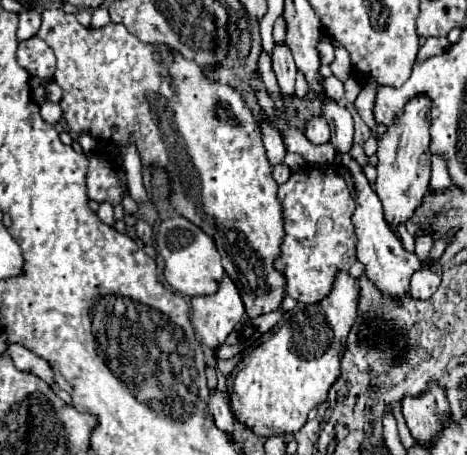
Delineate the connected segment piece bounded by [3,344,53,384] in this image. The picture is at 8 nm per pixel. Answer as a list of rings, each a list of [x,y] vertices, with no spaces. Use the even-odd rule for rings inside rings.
[[[9,344],[3,354],[11,356],[15,368],[19,368],[19,370],[23,370],[23,372],[31,372],[31,374],[39,376],[41,380],[45,380],[47,384],[53,384],[51,366],[47,366],[47,362],[43,362],[43,358],[39,358],[37,354],[31,354],[31,350],[27,350],[25,346]]]

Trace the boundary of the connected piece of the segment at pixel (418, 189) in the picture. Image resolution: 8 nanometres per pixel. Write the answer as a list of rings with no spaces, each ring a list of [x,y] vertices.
[[[415,96],[413,100],[409,100],[405,104],[405,112],[403,116],[399,116],[387,130],[387,134],[381,134],[379,136],[379,150],[377,150],[377,156],[379,156],[379,166],[377,166],[377,182],[375,182],[375,192],[377,196],[381,198],[383,202],[383,212],[385,212],[385,220],[387,224],[391,226],[391,230],[397,228],[397,224],[403,224],[407,222],[415,208],[423,202],[423,196],[427,194],[429,190],[429,176],[431,176],[431,152],[427,150],[429,146],[429,108],[431,108],[431,102],[427,96]]]

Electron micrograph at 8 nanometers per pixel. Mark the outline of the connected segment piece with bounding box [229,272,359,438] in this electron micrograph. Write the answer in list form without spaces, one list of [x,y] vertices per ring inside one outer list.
[[[339,272],[335,278],[335,286],[331,294],[321,300],[319,304],[311,304],[305,310],[297,312],[289,324],[285,324],[285,330],[277,330],[269,340],[253,348],[249,354],[243,356],[241,368],[237,364],[237,370],[233,374],[235,382],[231,384],[231,390],[237,394],[239,400],[229,398],[229,408],[233,410],[235,418],[245,424],[255,436],[269,438],[269,436],[283,436],[293,434],[303,428],[307,422],[307,414],[311,408],[317,408],[321,402],[325,402],[329,388],[339,378],[341,372],[341,354],[347,344],[349,328],[353,326],[357,318],[357,296],[359,296],[359,282],[357,278],[349,276],[347,272]]]

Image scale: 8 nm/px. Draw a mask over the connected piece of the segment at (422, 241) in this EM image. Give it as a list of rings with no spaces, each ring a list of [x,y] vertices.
[[[419,234],[417,240],[415,240],[415,244],[417,244],[415,254],[417,254],[419,258],[427,258],[427,256],[429,256],[429,250],[431,250],[431,246],[433,246],[433,236],[431,236],[431,234]]]

